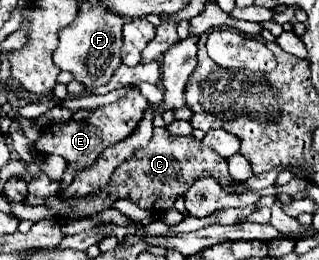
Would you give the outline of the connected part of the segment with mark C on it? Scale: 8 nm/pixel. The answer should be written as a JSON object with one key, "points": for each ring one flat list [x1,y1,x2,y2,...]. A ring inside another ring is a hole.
{"points":[[165,127,153,129,153,139,149,141,147,147,143,147,141,151,135,151,131,155,131,159,127,159,125,163,121,163,121,167,117,167,117,171,111,175,109,183,105,187,101,187,101,191,87,195,87,197,73,197,73,199,65,199,61,197,61,193,45,199,47,207,53,207,57,211,65,211,65,219,81,219,81,217,91,217,95,213,101,213,103,209,109,209,115,205,115,201,119,199,127,199,139,207,143,207,149,213,159,213,159,211,167,211,175,205,175,201,185,195,185,191,191,187,191,183,199,177,203,177,203,173,209,171,211,177,217,179,219,185,223,187,239,187,243,183,235,183,227,171,227,161,223,157,219,157,213,149,207,149,201,145,199,139,195,137,179,137,169,133]]}

